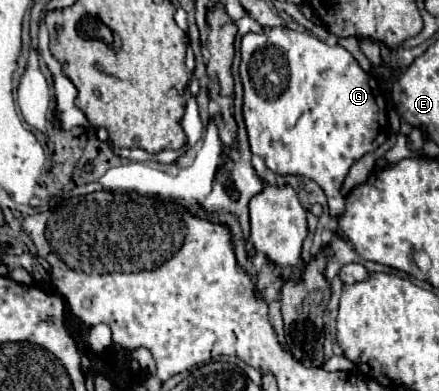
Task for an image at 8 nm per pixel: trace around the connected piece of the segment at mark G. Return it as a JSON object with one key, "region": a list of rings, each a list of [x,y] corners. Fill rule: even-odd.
{"region":[[[275,27],[271,29],[269,33],[263,31],[263,33],[247,33],[243,37],[243,43],[241,43],[241,81],[243,81],[243,89],[245,89],[245,103],[243,103],[243,117],[245,117],[245,127],[247,127],[247,135],[249,135],[249,143],[251,143],[251,151],[255,155],[259,155],[267,167],[277,173],[277,175],[301,175],[301,177],[309,177],[313,179],[327,195],[327,203],[329,207],[329,215],[333,219],[337,219],[339,215],[343,215],[343,207],[345,207],[345,197],[341,195],[341,185],[349,173],[349,167],[359,161],[365,153],[373,153],[389,135],[389,121],[387,121],[387,109],[385,109],[385,93],[383,89],[379,89],[379,83],[375,77],[371,77],[369,73],[365,73],[359,63],[355,61],[355,57],[345,49],[341,47],[339,43],[337,45],[329,45],[321,39],[317,39],[315,35],[311,33],[297,33],[297,31],[289,31],[285,27]],[[299,121],[303,123],[301,129],[307,129],[309,123],[313,121],[313,129],[311,131],[301,131],[299,129]]]}

